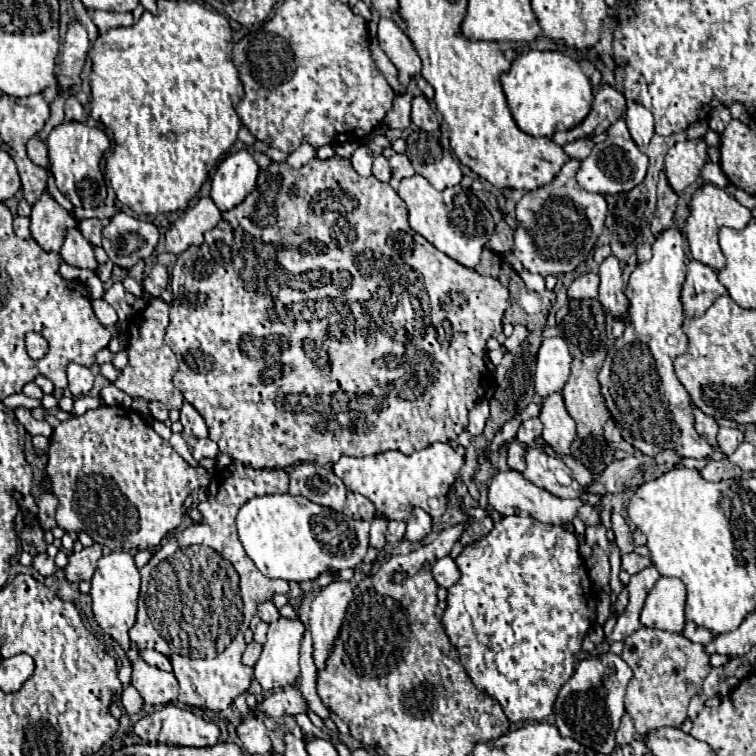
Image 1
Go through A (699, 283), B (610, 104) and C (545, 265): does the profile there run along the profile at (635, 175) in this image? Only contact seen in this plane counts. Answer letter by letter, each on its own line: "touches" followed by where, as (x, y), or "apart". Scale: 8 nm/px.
A: apart
B: touches (613, 123)
C: touches (581, 185)

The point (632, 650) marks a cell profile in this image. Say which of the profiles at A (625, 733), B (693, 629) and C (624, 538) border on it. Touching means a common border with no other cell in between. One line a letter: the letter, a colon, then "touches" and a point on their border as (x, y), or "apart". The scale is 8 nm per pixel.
A: touches (633, 723)
B: touches (693, 641)
C: apart

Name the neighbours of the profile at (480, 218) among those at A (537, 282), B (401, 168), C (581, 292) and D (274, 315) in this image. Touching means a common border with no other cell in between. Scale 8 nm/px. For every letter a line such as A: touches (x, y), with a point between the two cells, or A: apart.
A: apart
B: touches (408, 177)
C: apart
D: touches (425, 237)

